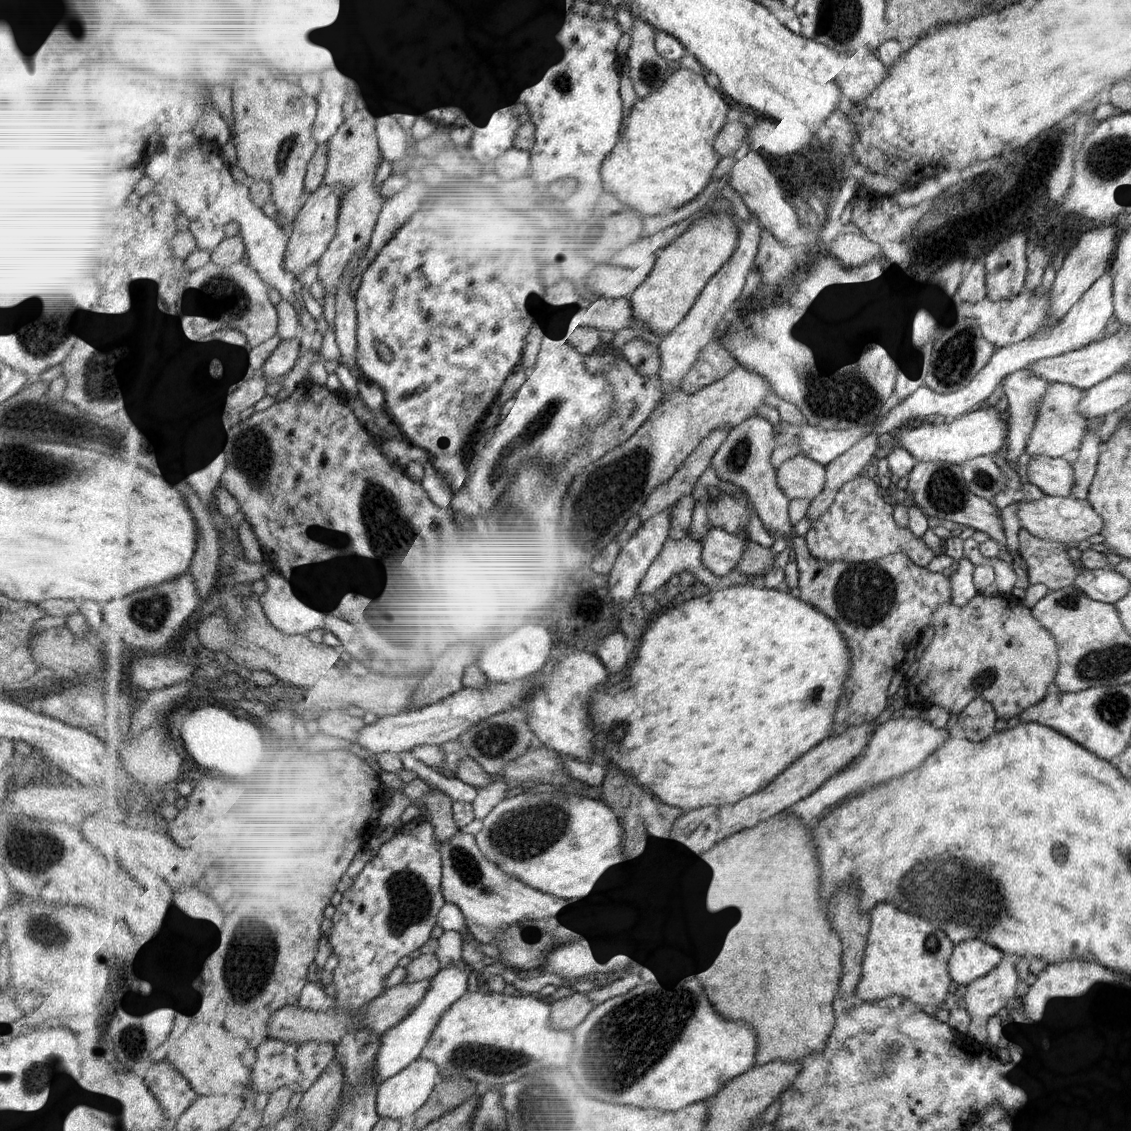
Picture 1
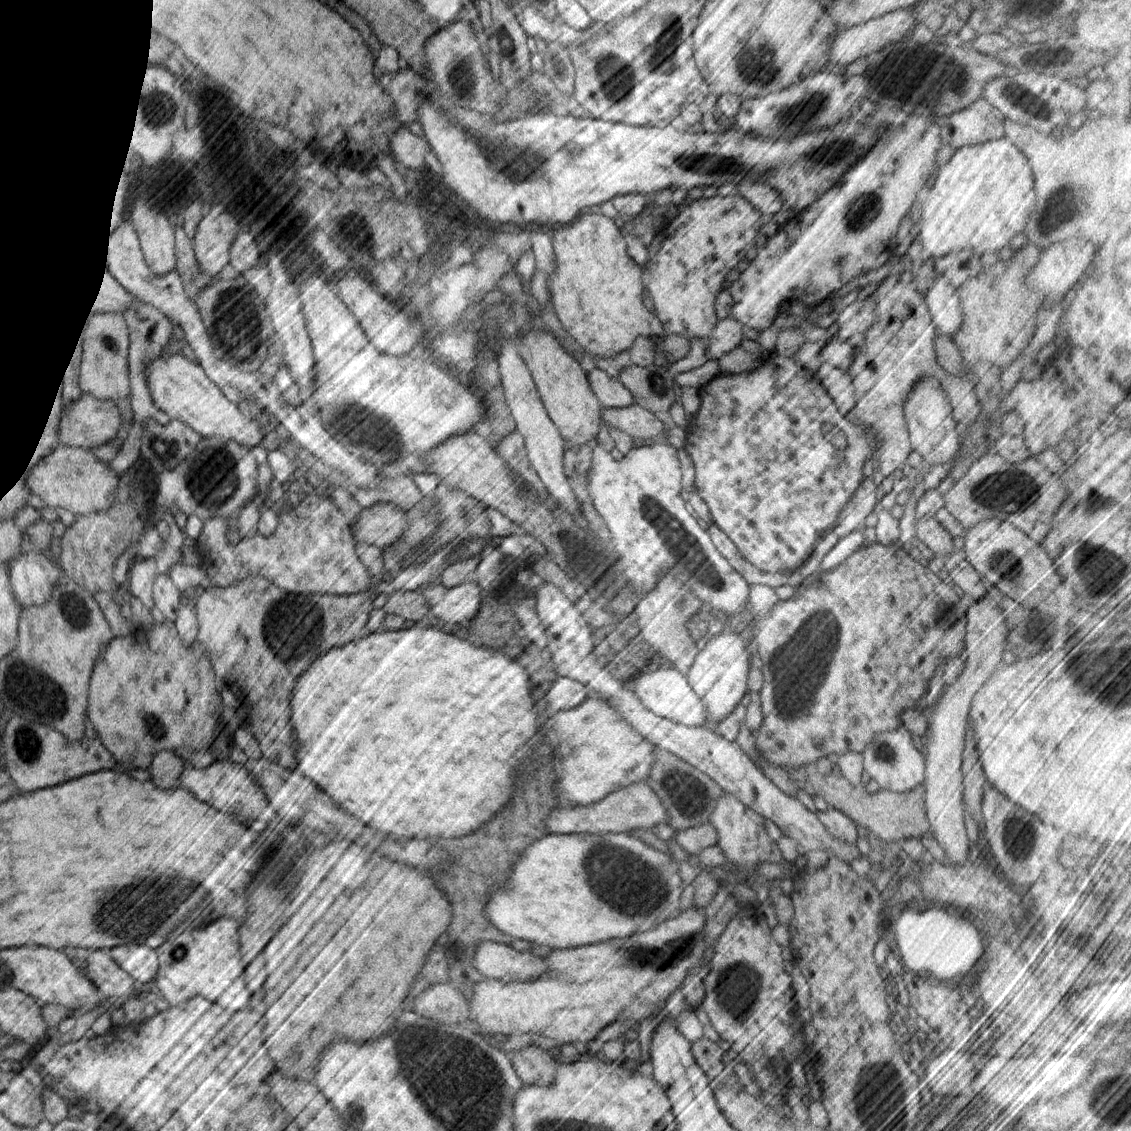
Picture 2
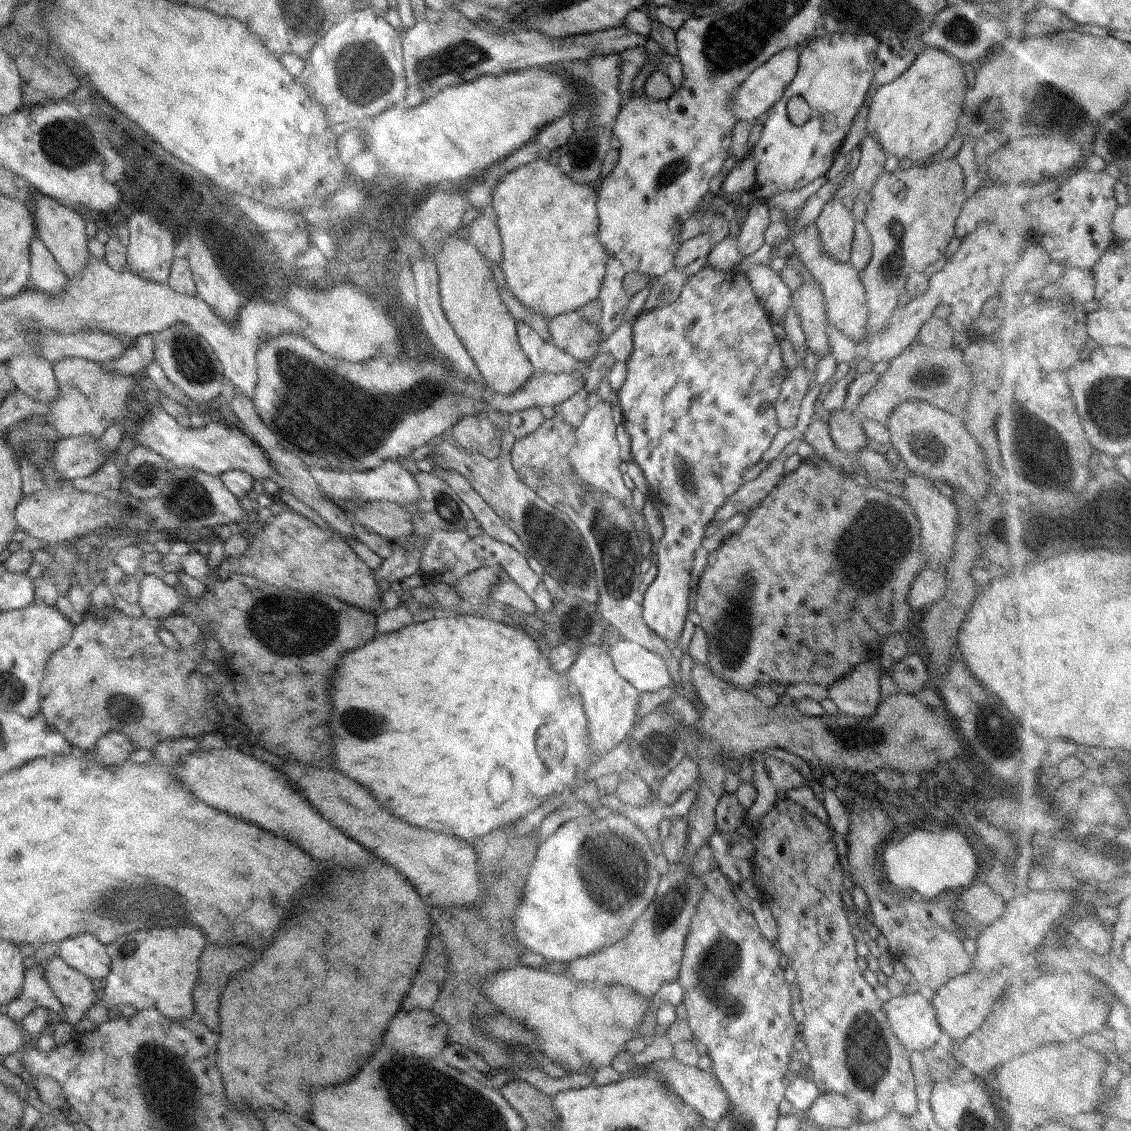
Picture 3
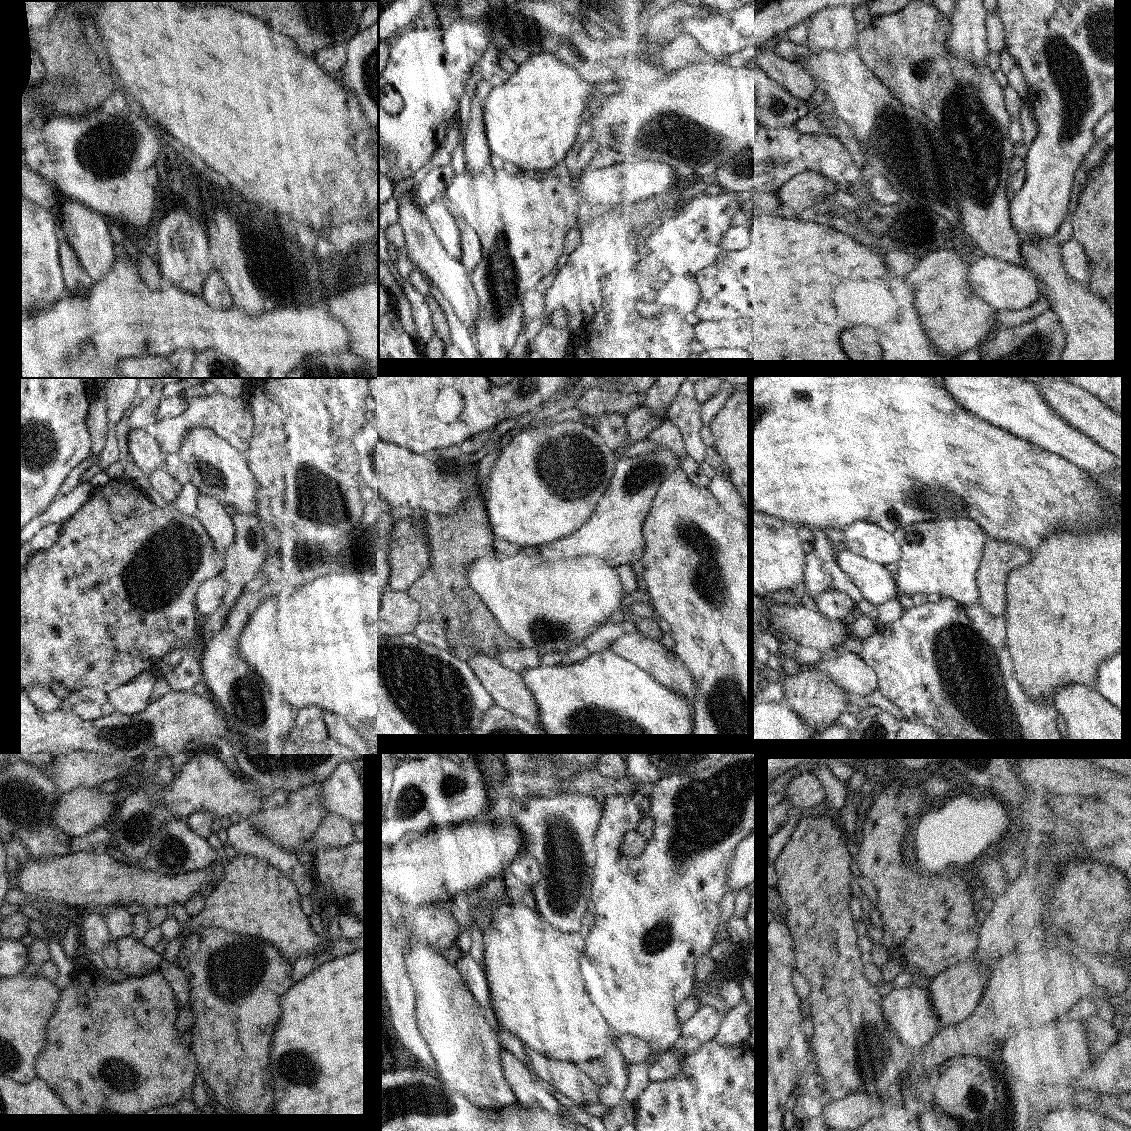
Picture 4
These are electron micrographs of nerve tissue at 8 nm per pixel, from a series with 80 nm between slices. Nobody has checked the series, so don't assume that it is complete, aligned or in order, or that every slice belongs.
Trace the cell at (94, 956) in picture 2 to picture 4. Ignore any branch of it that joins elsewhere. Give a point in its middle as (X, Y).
(874, 582)

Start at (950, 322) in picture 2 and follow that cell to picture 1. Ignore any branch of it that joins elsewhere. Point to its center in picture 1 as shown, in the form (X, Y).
(333, 87)

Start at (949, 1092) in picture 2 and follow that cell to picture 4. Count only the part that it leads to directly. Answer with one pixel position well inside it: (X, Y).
(909, 1012)

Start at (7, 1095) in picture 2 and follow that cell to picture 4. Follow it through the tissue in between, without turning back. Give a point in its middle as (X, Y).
(816, 697)

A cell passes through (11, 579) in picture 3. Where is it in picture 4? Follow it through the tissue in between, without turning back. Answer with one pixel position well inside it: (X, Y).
(9, 959)

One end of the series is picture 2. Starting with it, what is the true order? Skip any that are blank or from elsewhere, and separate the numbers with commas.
2, 1, 3, 4

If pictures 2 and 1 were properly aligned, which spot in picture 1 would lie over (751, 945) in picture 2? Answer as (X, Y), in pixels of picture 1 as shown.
(410, 857)

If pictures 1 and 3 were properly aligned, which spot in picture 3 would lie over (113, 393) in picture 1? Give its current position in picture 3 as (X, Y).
(1037, 477)

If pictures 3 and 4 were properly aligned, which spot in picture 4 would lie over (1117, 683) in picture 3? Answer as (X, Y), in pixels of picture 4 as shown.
(359, 665)

